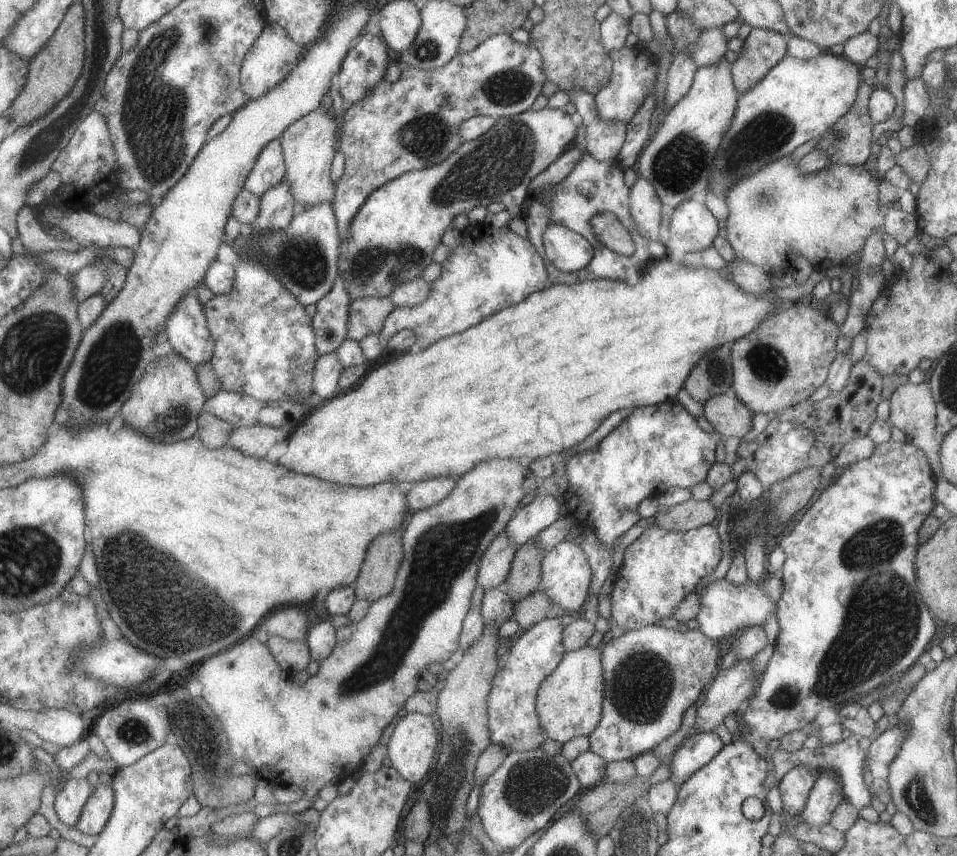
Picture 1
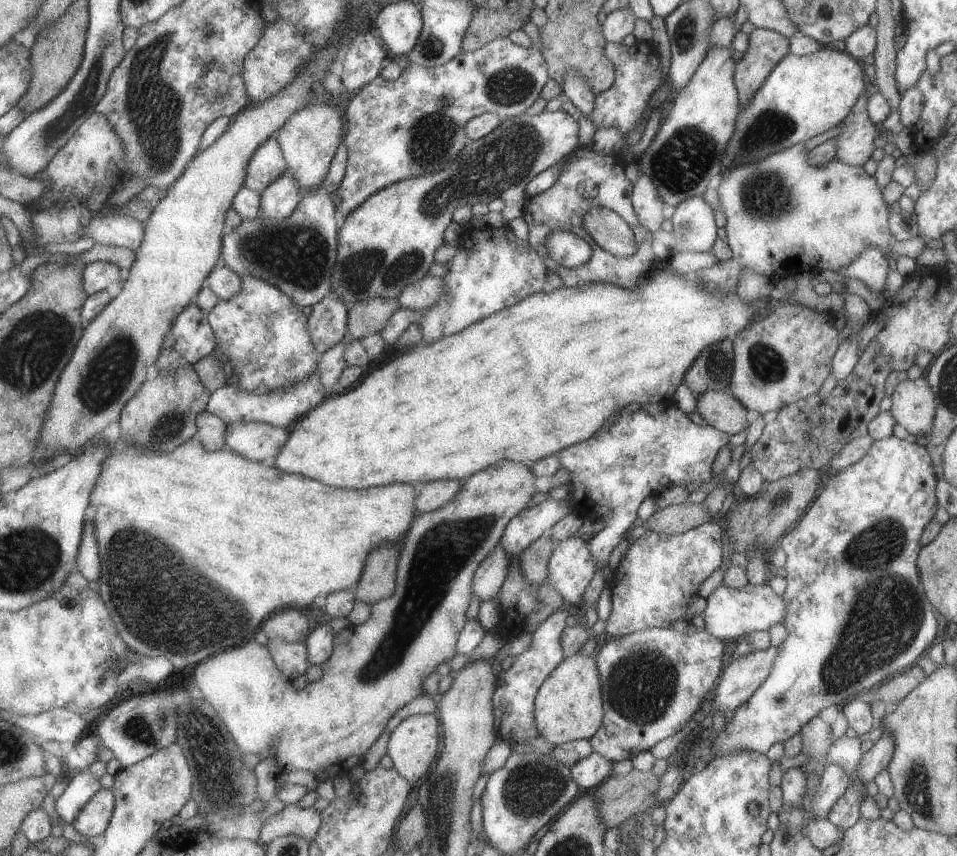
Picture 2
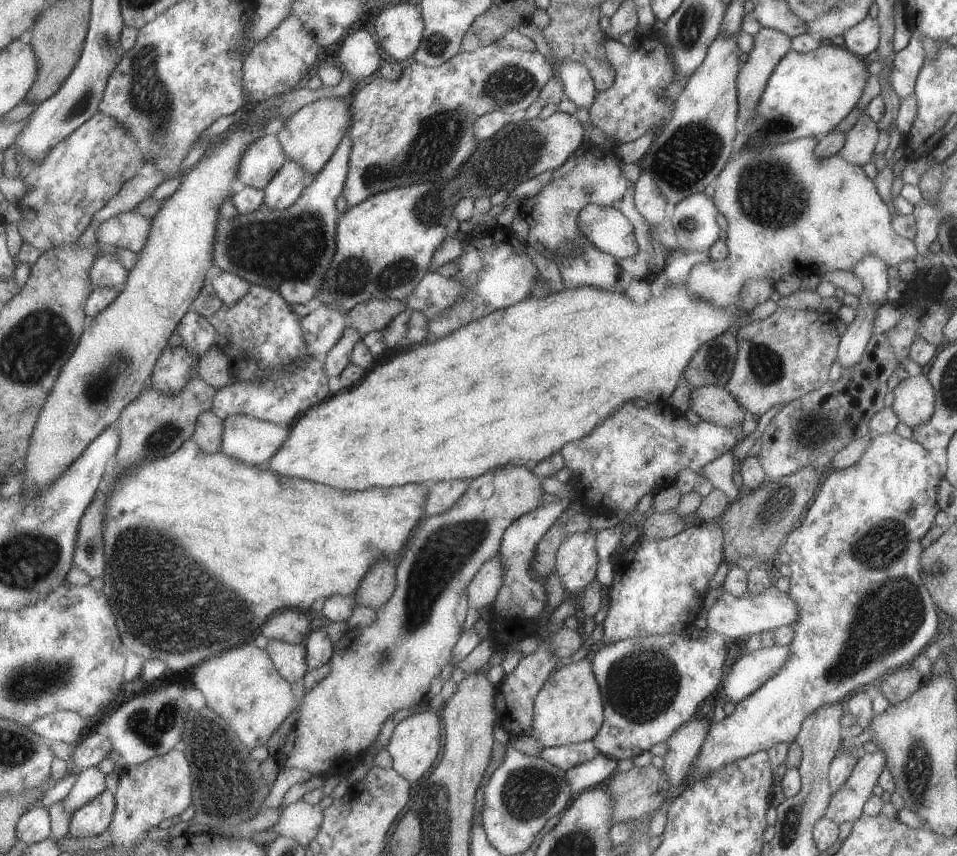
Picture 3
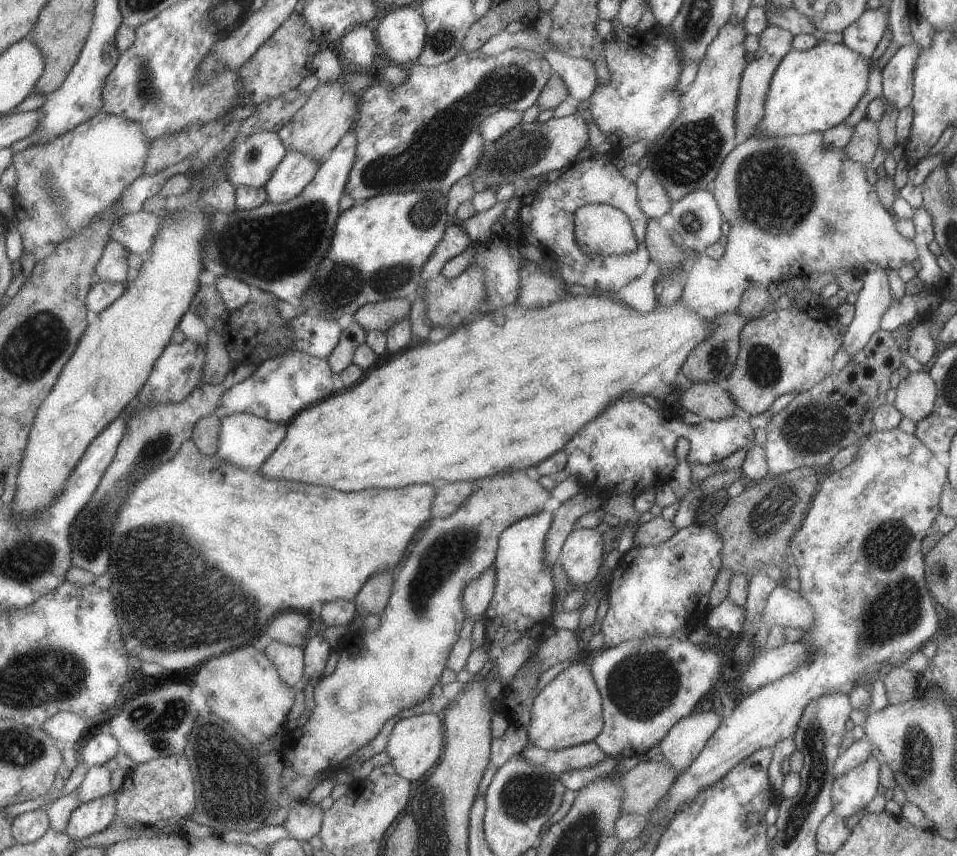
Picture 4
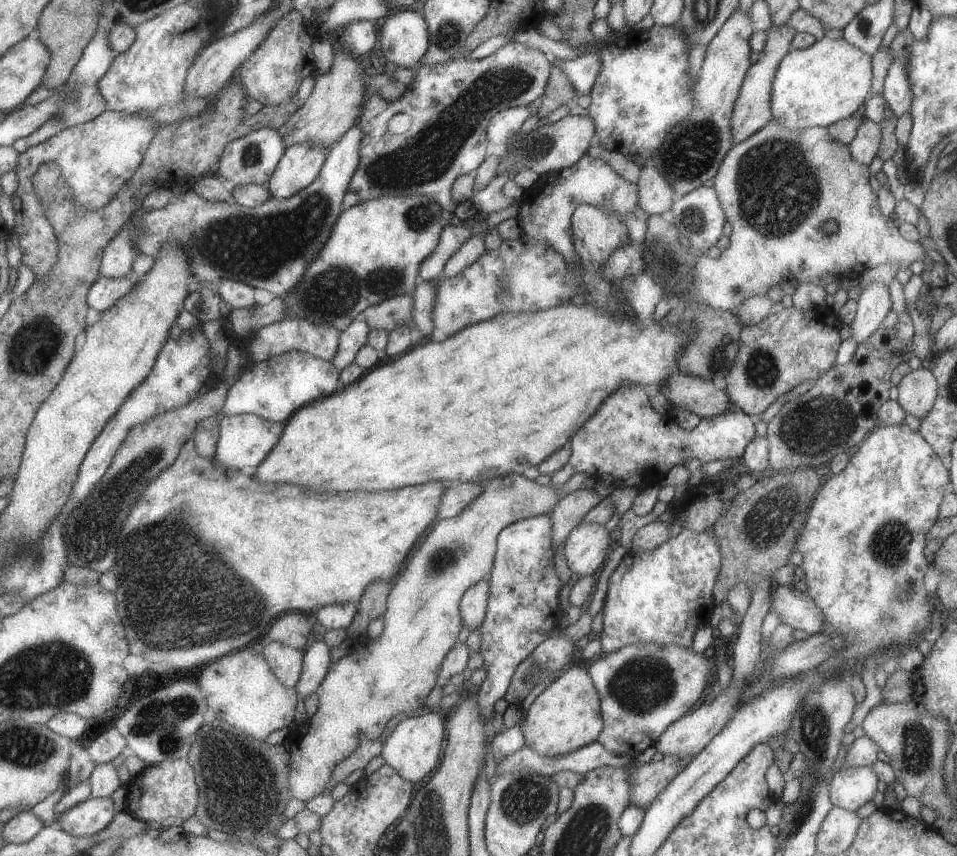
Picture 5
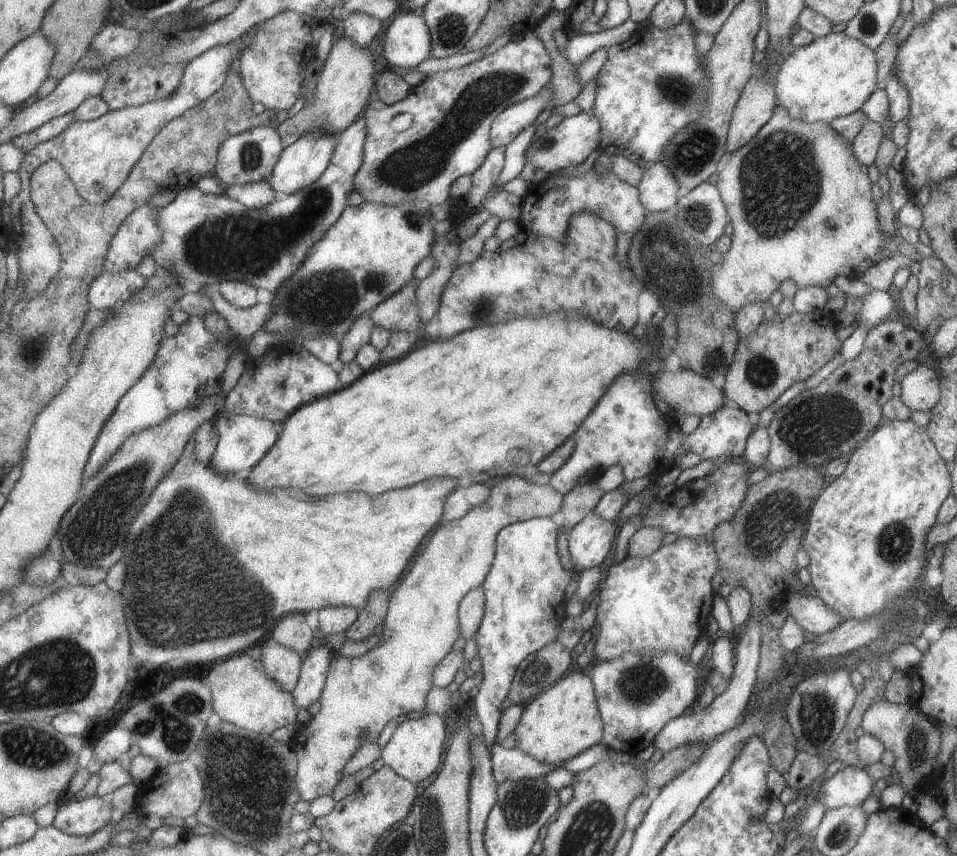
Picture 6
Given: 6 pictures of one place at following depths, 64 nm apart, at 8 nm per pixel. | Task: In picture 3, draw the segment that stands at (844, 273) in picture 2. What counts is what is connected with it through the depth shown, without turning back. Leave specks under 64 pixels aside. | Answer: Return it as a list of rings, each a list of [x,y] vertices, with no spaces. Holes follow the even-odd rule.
[[[873,255],[863,257],[858,263],[853,265],[851,272],[859,278],[862,283],[862,292],[858,296],[858,307],[854,314],[854,319],[846,325],[844,333],[840,336],[836,358],[839,361],[841,370],[855,364],[863,354],[865,345],[872,335],[873,320],[877,316],[877,308],[887,302],[885,292],[887,292],[887,268],[888,266]]]

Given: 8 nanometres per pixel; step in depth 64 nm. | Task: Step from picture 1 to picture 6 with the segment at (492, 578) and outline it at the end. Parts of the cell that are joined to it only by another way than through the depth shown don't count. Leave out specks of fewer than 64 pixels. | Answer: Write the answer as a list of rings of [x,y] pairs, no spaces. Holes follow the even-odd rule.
[[[484,586],[469,592],[460,604],[460,629],[465,640],[472,639],[479,632],[486,611]]]

